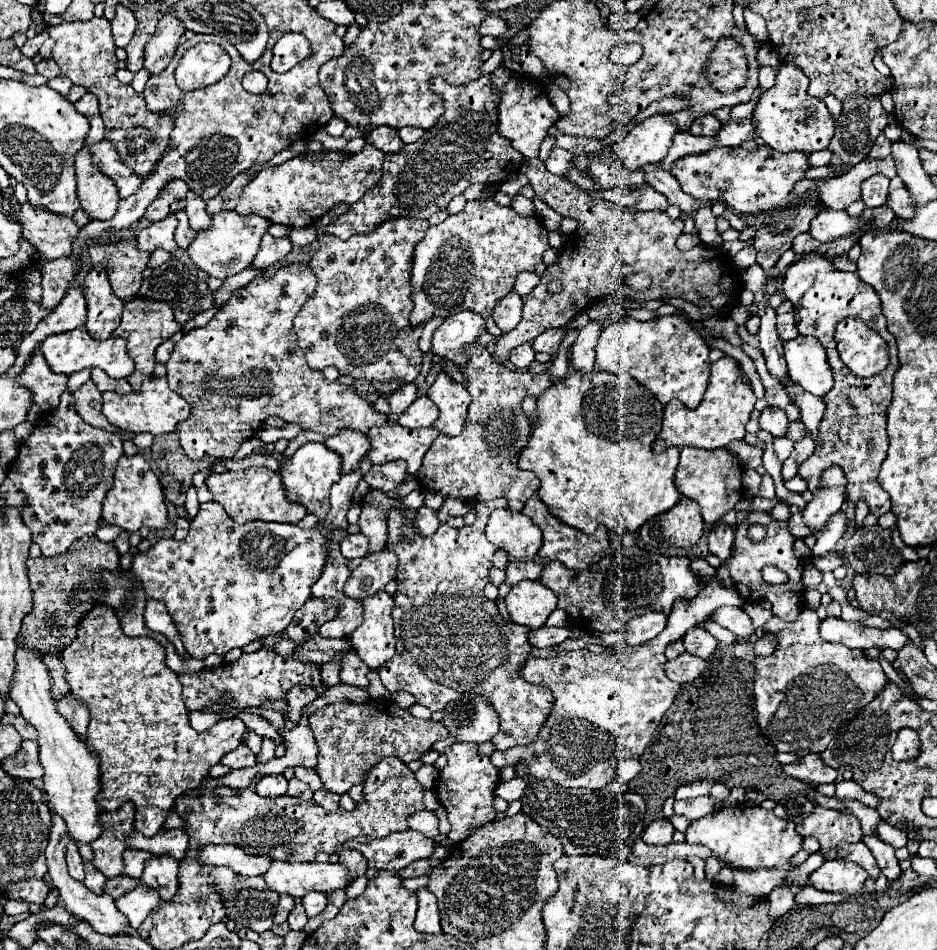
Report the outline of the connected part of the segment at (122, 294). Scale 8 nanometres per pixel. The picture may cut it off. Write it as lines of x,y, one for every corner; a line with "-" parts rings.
123,240
107,246
89,246
93,266
103,266
113,292
125,302
137,294
141,286
141,272
147,268
149,252
141,252
135,240

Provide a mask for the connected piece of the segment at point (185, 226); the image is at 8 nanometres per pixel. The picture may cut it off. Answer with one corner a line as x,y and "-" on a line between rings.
173,212
175,216
177,216
177,220
179,220
179,228
175,230
175,242
177,242
177,246
181,248
185,248
185,246
189,246
189,242
195,238
195,232
193,232
193,228
189,228
189,220
187,220
187,214
185,212

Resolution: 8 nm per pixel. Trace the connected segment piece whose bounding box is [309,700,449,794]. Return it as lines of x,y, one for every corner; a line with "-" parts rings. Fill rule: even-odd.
369,700
369,702
335,702
317,710
309,716
319,754
317,774
323,780
325,790
345,794
353,784
365,780
365,772
385,756
397,756
405,764
419,760
433,742
449,736
443,722
415,718
409,710
399,708
391,700

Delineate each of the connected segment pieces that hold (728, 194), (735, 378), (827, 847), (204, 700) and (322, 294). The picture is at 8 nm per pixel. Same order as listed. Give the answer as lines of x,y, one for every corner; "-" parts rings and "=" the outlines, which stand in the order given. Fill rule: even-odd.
761,144
753,150
745,150
741,146
715,146
707,154
689,154
673,166
671,174
693,198
701,202
719,200
735,214
751,214
781,204
793,192
795,184
805,178
809,168
809,156
803,152
783,154
=
723,356
721,360
711,364
711,380
709,388
699,404
699,408
685,408
679,400
673,400
665,406
663,428
653,444
653,452
663,452
669,446
695,446
705,450
725,448
733,440
741,440
745,436
745,424
755,406
757,398
751,386
741,378
739,362
731,356
=
815,808
799,826
797,826
797,834
799,836
811,836
821,844
821,854
825,860
835,860
837,858
837,850
835,846
845,840
845,842
859,842
863,838
861,828
859,828
859,820
855,816
849,816
841,810
827,810
827,808
=
261,648
253,654
243,654
235,664
221,664
213,670
199,670
199,672
183,672
179,674
179,682
183,684
183,700
187,704
187,710
203,710
209,702
219,702
219,696
223,692
231,692
233,708
229,714
241,712
245,706
259,706
263,700
277,700
285,698
285,692
293,686
319,686
319,666
315,664
303,664
297,660
287,660
273,650
=
393,218
393,220
385,220
385,224
379,224
373,232
367,232
365,236
351,236
349,240
341,240
337,236
329,236
329,234
323,234
319,238
321,246
319,250
315,252
315,256
311,258
309,266
313,268
315,276
317,276
317,288
315,288
315,294
303,304
303,308
299,310
299,314
295,316
295,332
299,336
299,348
305,352
305,358
307,358
307,364
313,368
313,370
323,370
327,366
335,366
341,376
351,376
355,380
379,380
379,382
385,382
385,380
405,380
405,382
413,382
417,376
419,376
419,370
421,370
421,350
419,350
419,338
421,338
421,330
425,324
419,324
419,326
411,326
409,324
409,314
413,310
413,284
411,284
411,266
413,266
413,250
415,250
415,244
423,240
425,232
429,230
429,222
427,220
407,220
407,218

